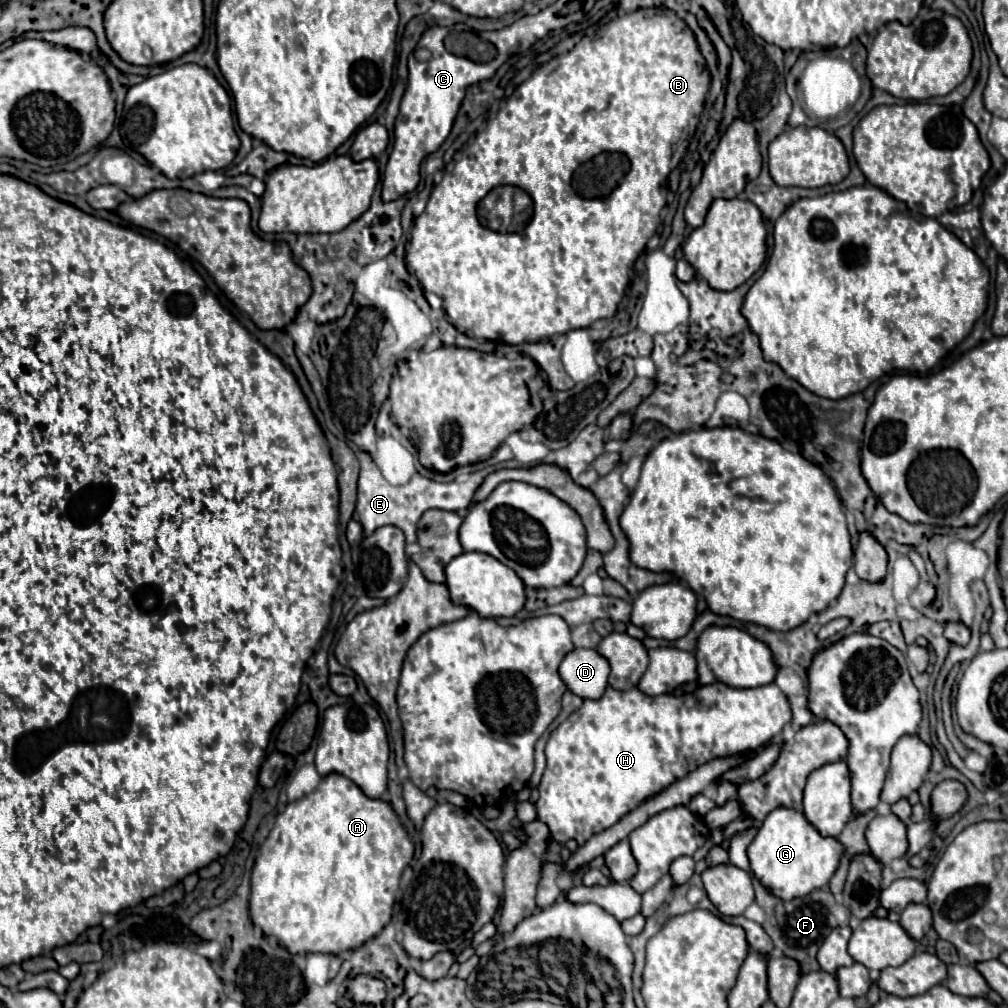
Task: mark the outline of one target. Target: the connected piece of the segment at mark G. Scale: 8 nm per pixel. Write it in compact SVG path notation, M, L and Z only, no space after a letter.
M774 809L764 819L758 835L748 847L750 869L776 897L790 901L796 897L806 897L814 889L824 887L840 865L846 847L834 839L824 837L820 831L808 823L802 811L796 809Z

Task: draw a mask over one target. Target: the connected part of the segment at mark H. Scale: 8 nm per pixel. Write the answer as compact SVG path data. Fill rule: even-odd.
M716 681L680 697L650 697L640 693L638 687L628 691L606 687L606 693L600 699L584 699L582 707L552 731L546 743L546 759L550 759L550 765L546 765L538 787L538 819L550 827L554 841L566 843L568 839L576 839L578 845L584 845L594 833L612 827L626 813L640 807L642 801L658 795L668 785L692 773L702 765L702 757L704 763L708 763L716 757L756 751L790 721L790 703L776 683L754 689L736 689Z

